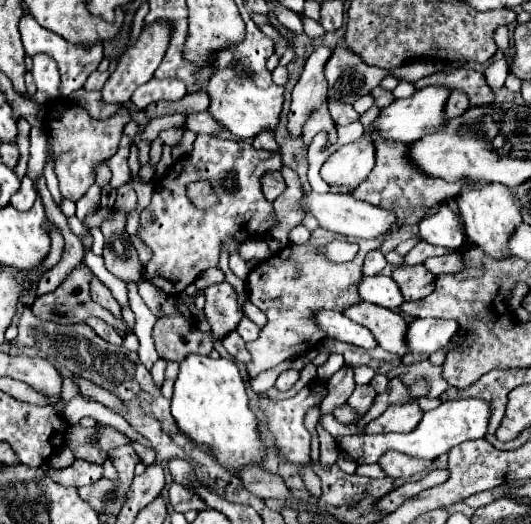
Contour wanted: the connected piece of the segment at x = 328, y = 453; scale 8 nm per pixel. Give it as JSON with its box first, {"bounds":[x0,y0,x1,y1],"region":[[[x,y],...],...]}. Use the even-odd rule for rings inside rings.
{"bounds":[317,421,339,467],"region":[[[319,421],[319,425],[317,425],[317,433],[319,433],[319,441],[321,441],[321,451],[323,451],[323,457],[319,459],[319,465],[321,465],[321,467],[329,467],[329,465],[335,463],[337,457],[339,457],[335,439],[333,439],[325,429],[321,429],[321,421]]]}

